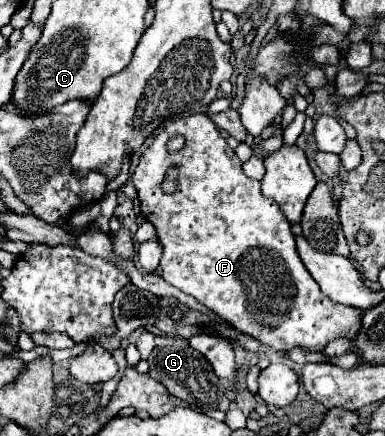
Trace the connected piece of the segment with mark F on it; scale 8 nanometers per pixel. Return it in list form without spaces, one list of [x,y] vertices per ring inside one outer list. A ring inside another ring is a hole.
[[[195,113],[195,115],[177,119],[175,123],[167,125],[167,127],[155,137],[153,145],[141,155],[139,165],[137,165],[135,173],[133,173],[133,185],[135,185],[137,195],[139,195],[139,201],[141,201],[141,215],[145,217],[145,221],[149,221],[149,223],[157,229],[157,239],[159,239],[159,243],[161,243],[161,247],[163,247],[163,255],[161,255],[163,279],[165,279],[167,283],[175,285],[177,289],[181,289],[183,293],[193,295],[197,301],[203,301],[203,305],[207,305],[209,309],[213,309],[213,311],[215,311],[219,317],[223,317],[229,325],[235,325],[235,329],[239,329],[239,331],[243,331],[243,333],[247,333],[247,335],[259,339],[263,345],[267,345],[267,347],[271,347],[271,349],[275,349],[275,351],[283,351],[283,353],[285,353],[285,351],[289,351],[289,349],[293,349],[293,347],[297,347],[297,345],[299,345],[299,347],[307,347],[307,349],[311,349],[311,351],[323,351],[325,345],[327,345],[327,341],[335,339],[335,337],[341,335],[341,333],[345,333],[349,339],[353,339],[355,333],[359,331],[359,319],[361,319],[359,309],[351,309],[351,307],[333,303],[331,299],[327,299],[327,297],[321,293],[319,285],[317,285],[315,279],[309,275],[309,271],[305,269],[303,261],[299,261],[299,253],[297,253],[297,247],[295,247],[295,237],[293,237],[293,233],[291,233],[289,221],[283,217],[283,213],[281,213],[279,205],[275,205],[275,201],[271,201],[271,199],[267,199],[267,197],[261,195],[261,183],[259,183],[257,179],[247,177],[247,175],[243,173],[241,165],[243,165],[243,163],[239,161],[239,157],[235,155],[235,151],[233,151],[233,149],[225,143],[225,139],[221,137],[219,127],[217,127],[215,123],[211,123],[209,117],[203,115],[203,113]],[[175,135],[185,137],[185,145],[183,145],[183,149],[171,153],[171,151],[167,149],[167,143],[169,143],[169,139],[175,137]],[[171,163],[177,163],[177,165],[179,165],[179,187],[177,187],[177,193],[165,195],[165,193],[161,191],[161,181],[163,181],[163,177],[165,177],[165,169],[167,169]]]

